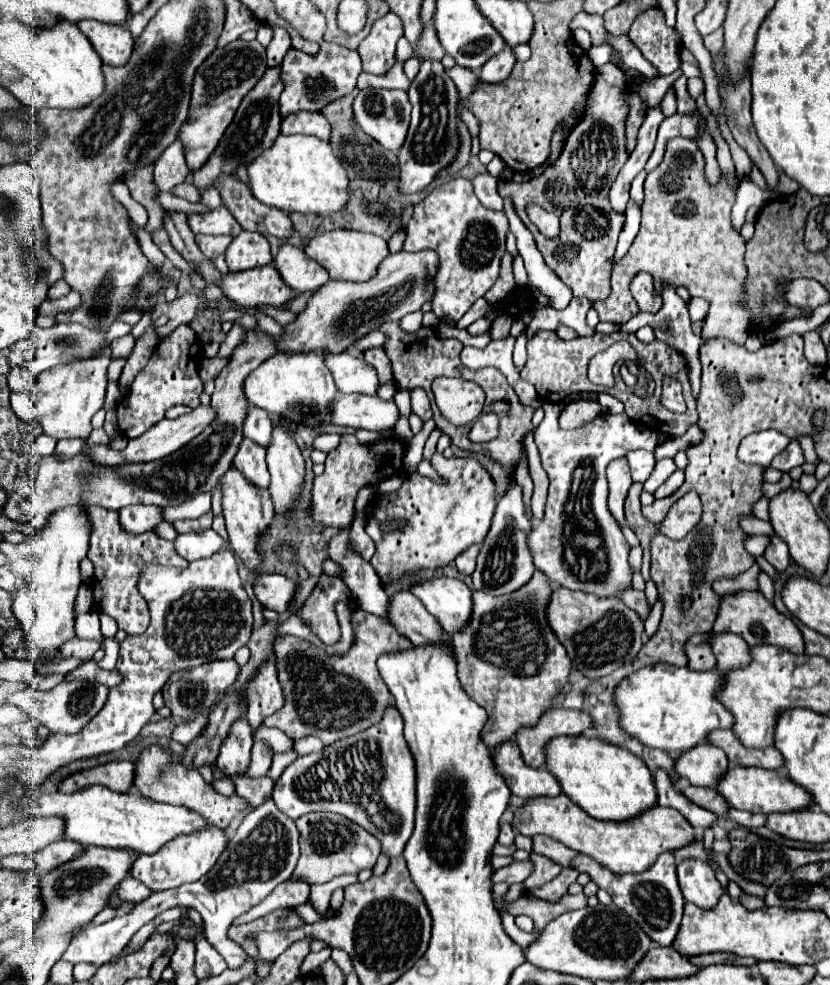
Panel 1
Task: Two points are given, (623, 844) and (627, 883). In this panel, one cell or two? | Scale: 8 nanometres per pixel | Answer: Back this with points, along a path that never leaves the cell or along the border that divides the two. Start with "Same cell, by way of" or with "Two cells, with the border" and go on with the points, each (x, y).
Two cells, with the border (598, 863), (601, 864), (605, 869), (610, 870), (610, 872), (621, 875), (641, 874), (646, 872), (646, 870), (652, 869), (653, 866)

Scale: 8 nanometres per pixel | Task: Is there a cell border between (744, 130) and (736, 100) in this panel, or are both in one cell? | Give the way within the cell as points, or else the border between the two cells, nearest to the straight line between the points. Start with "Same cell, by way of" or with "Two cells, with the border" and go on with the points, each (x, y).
Same cell, by way of (740, 115)

